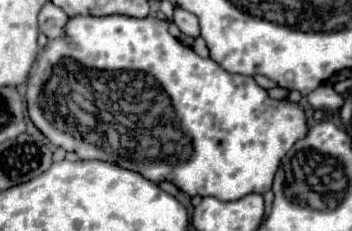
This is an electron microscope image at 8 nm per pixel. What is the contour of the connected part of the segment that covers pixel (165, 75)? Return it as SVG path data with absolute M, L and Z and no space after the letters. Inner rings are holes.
M150 16L70 18L66 24L66 38L50 40L44 48L38 68L28 80L26 98L30 120L54 146L76 152L82 160L106 160L120 168L138 172L152 182L168 180L188 196L214 196L218 200L238 200L250 192L268 192L284 154L294 146L294 142L308 134L306 114L298 102L274 100L252 76L228 74L214 60L200 58L192 48L182 46L168 32L166 20ZM64 58L72 58L94 70L82 70L82 66L66 62L66 66L54 74L50 90L46 90L46 110L42 110L38 96L50 80L52 68Z

